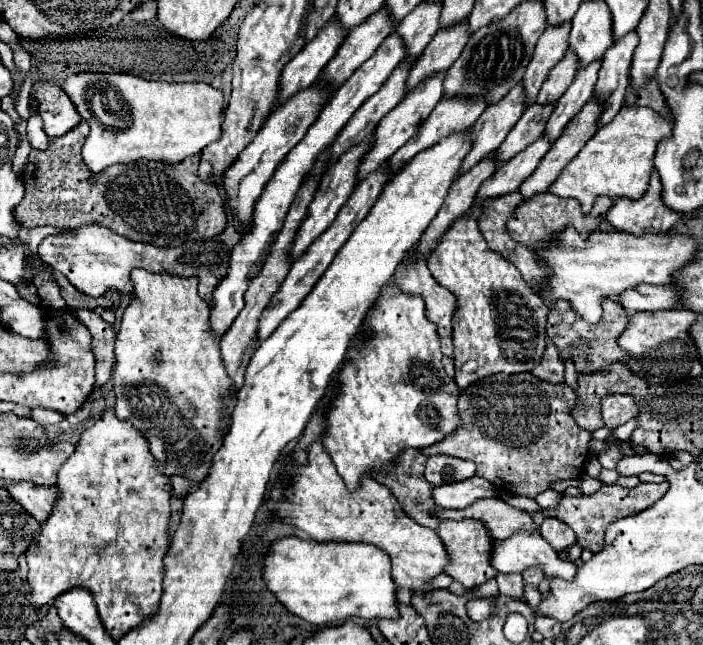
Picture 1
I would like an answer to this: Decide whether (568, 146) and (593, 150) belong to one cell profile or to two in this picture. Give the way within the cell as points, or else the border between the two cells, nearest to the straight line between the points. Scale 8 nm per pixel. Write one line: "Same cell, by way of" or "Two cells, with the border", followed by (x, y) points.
Two cells, with the border (548, 191), (549, 186), (554, 184), (563, 168), (573, 160), (581, 151), (581, 148), (595, 135), (598, 127)

